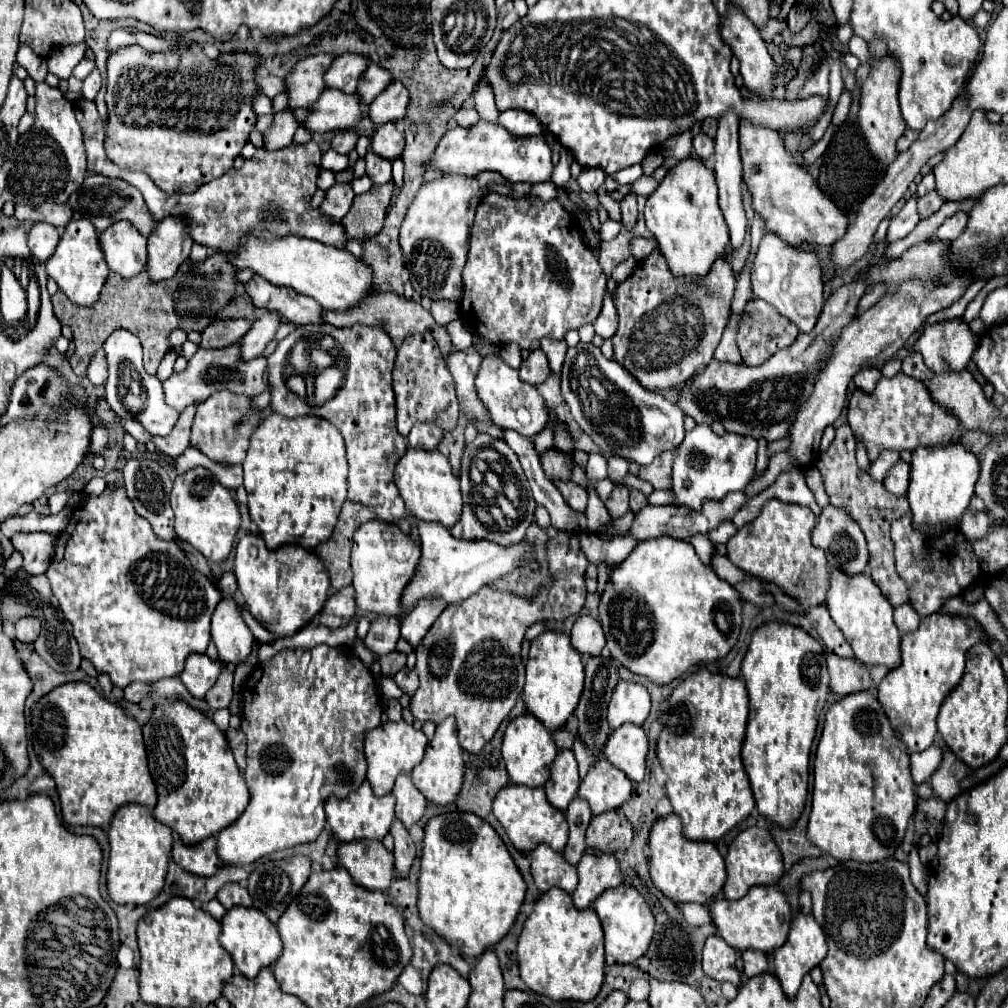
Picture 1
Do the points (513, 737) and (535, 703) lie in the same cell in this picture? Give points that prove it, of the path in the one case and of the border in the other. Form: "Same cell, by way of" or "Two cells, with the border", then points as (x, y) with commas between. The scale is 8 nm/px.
Two cells, with the border (527, 711), (532, 716), (538, 718), (553, 733)

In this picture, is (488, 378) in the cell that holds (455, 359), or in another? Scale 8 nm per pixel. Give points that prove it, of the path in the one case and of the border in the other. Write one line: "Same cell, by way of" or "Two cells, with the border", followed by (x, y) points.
Two cells, with the border (483, 358), (481, 369), (476, 374), (475, 389), (480, 402), (482, 402), (489, 414), (491, 425)

